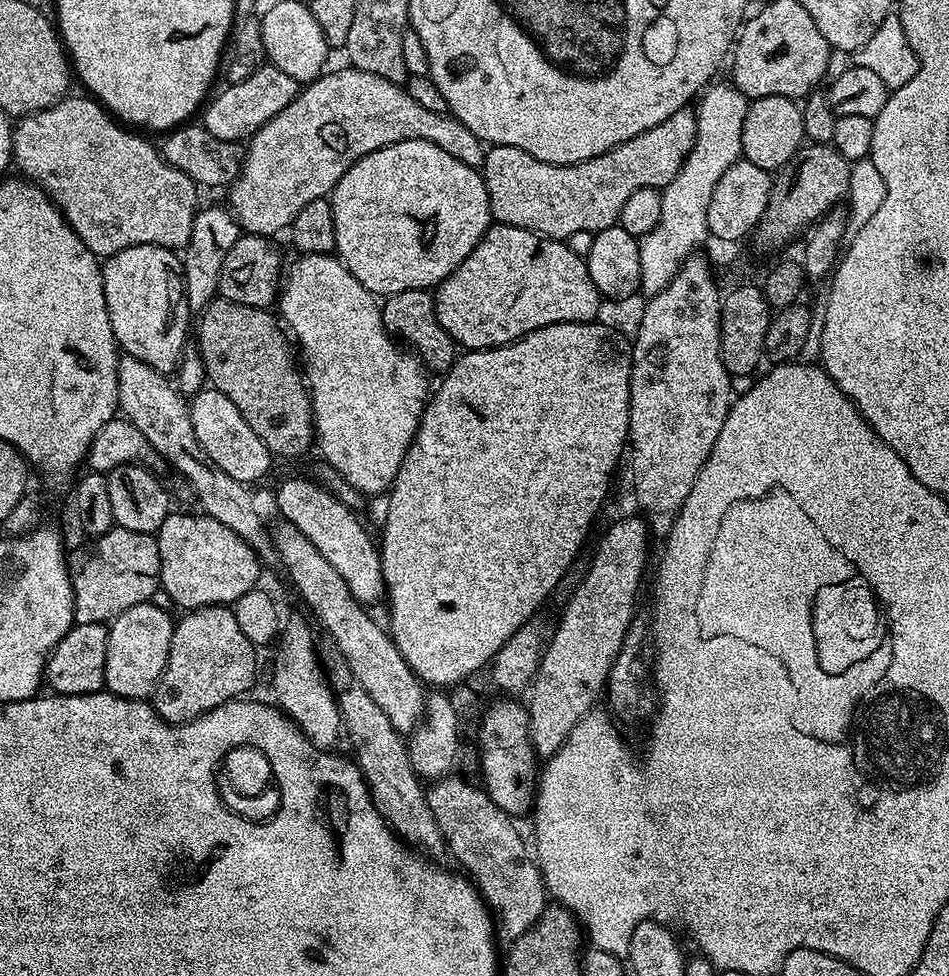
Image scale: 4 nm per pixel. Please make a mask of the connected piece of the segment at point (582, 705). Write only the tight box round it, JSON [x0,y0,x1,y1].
[527,516,650,757]

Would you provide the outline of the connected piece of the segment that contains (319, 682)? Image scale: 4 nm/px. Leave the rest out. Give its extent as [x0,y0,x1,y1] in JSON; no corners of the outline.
[272,616,342,750]

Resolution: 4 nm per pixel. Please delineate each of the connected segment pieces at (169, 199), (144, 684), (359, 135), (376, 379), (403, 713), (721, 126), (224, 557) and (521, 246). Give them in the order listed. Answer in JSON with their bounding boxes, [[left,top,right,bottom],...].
[[12,94,198,258],[104,602,173,700],[226,66,486,238],[278,252,430,497],[270,519,425,734],[639,82,749,298],[155,511,262,610],[434,223,602,350]]

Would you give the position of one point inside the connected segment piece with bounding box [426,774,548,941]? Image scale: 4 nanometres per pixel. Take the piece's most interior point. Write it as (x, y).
(483, 839)

